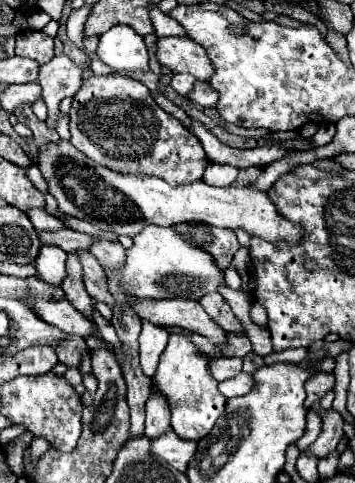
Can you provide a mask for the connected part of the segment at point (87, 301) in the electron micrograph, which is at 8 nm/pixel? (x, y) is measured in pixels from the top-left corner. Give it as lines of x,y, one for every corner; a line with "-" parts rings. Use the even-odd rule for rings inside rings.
68,254
68,262
66,262
66,278
60,284
66,300
80,312
84,314
88,320
92,320
92,312
94,312
94,304
92,298
88,296
88,292
84,290
82,284
82,274
80,274
80,262
76,258
76,254

